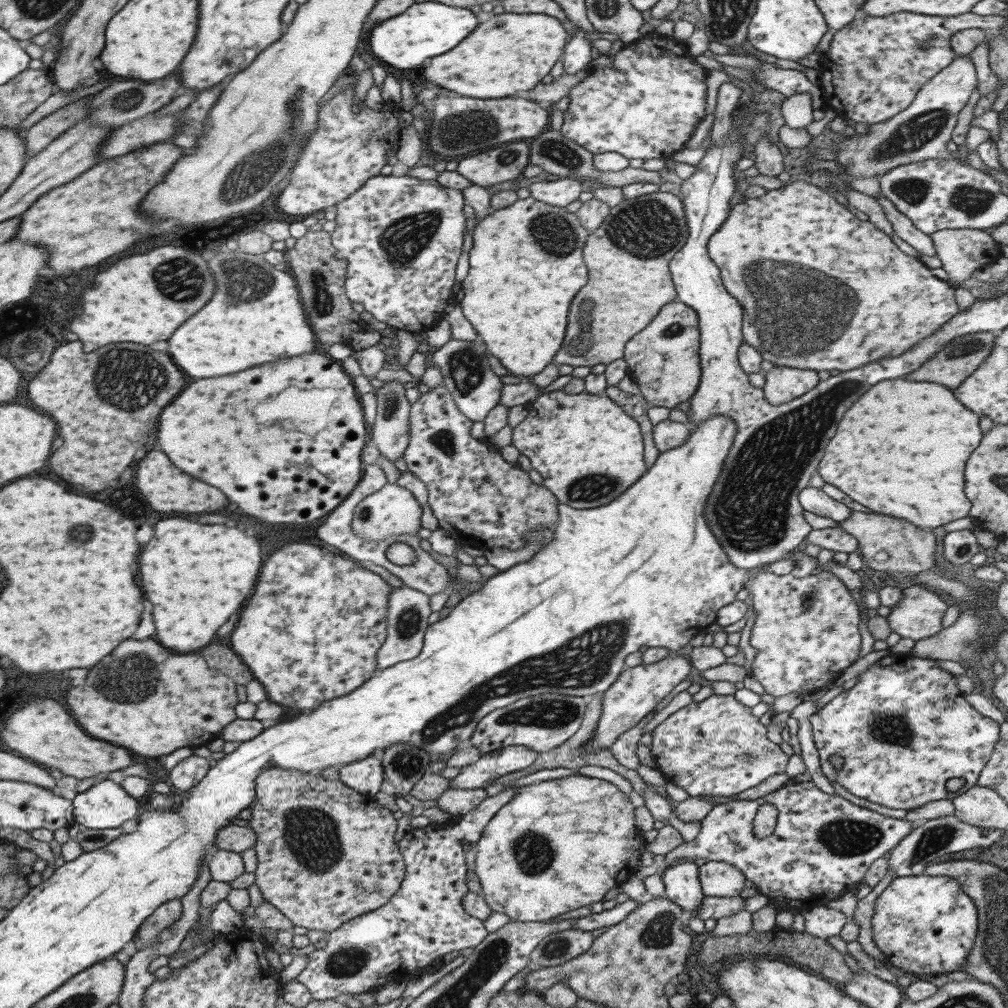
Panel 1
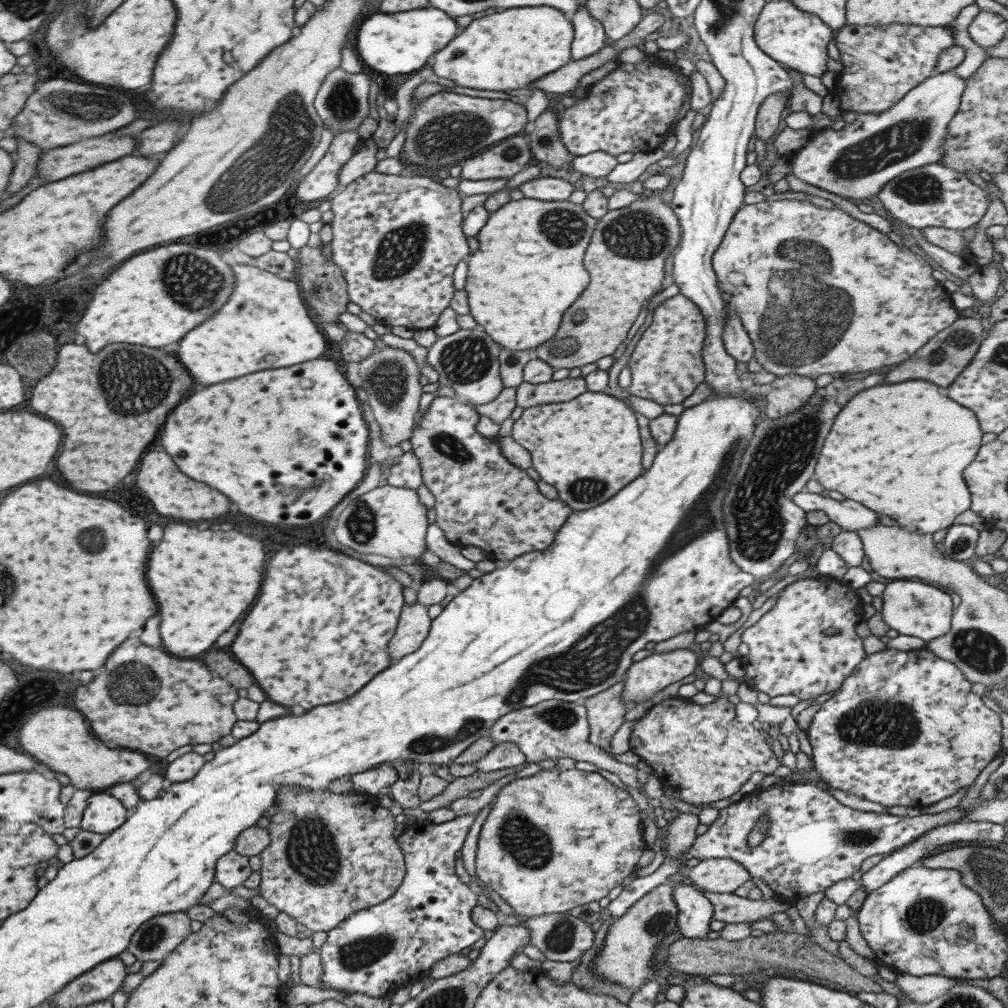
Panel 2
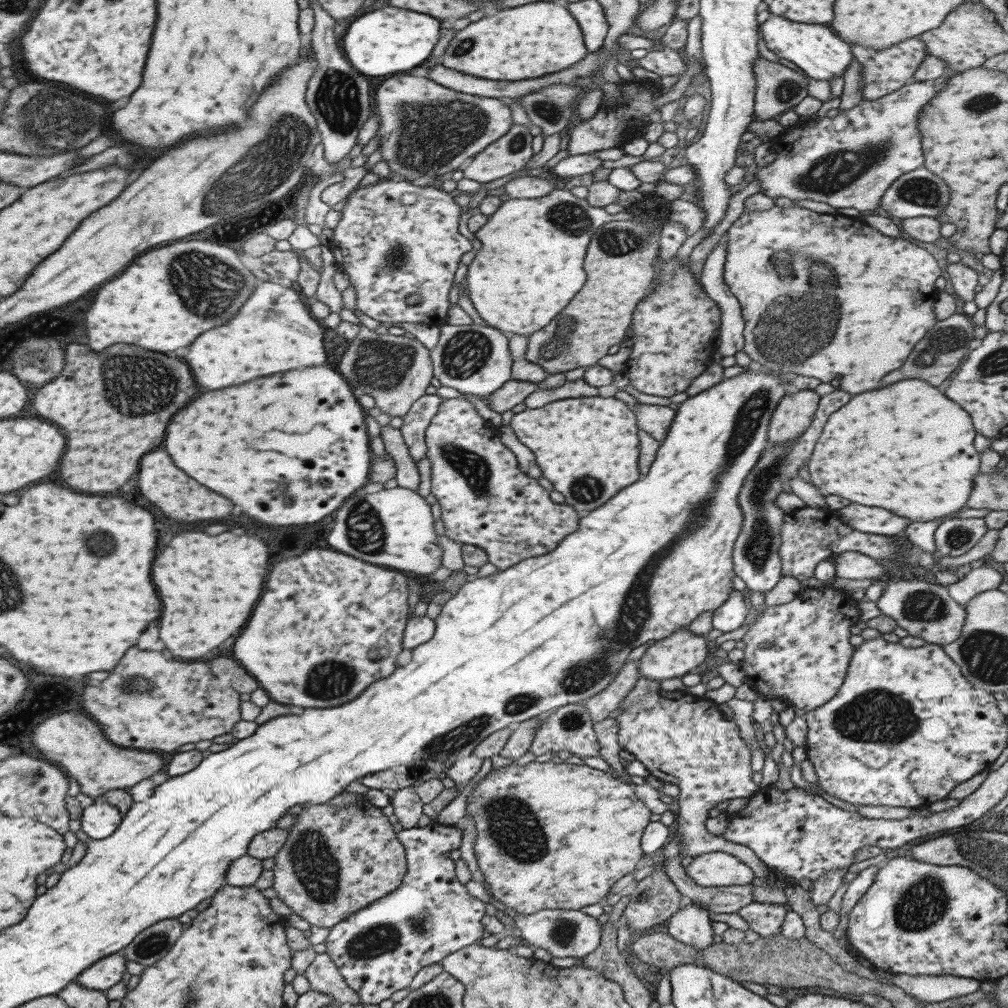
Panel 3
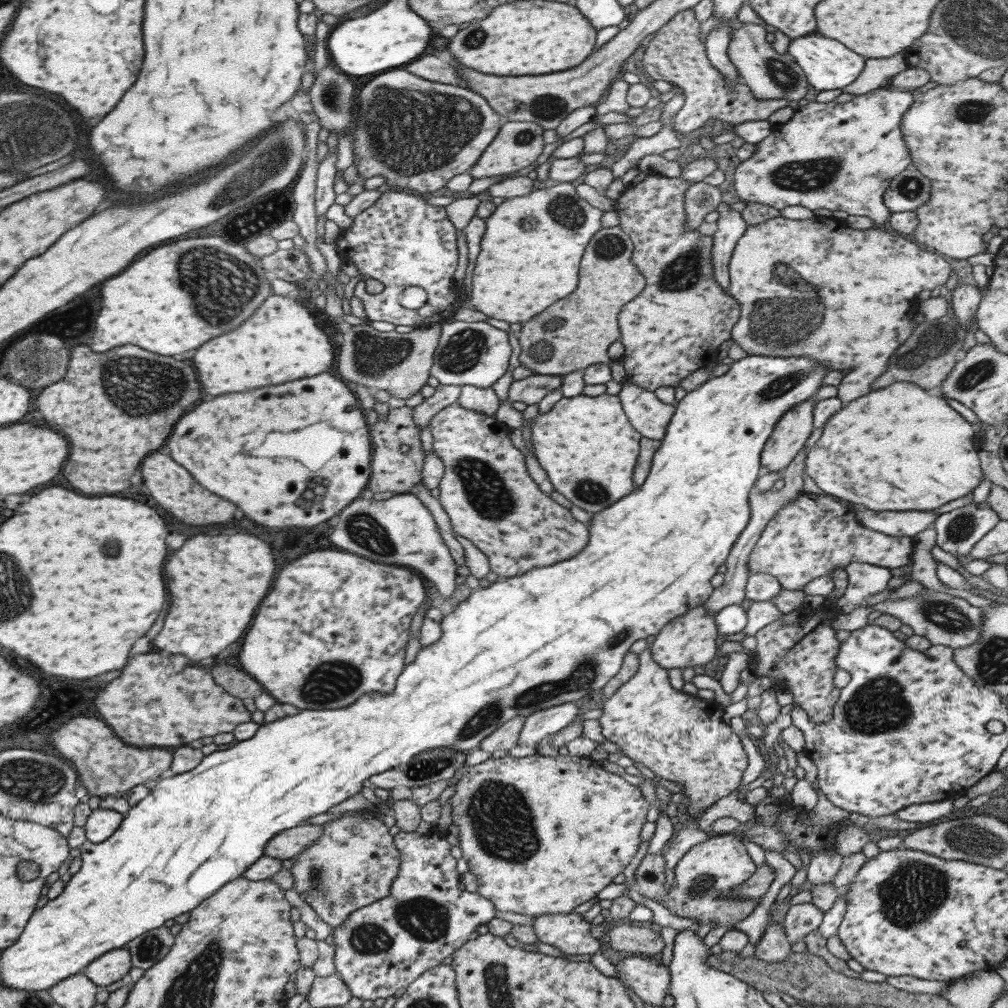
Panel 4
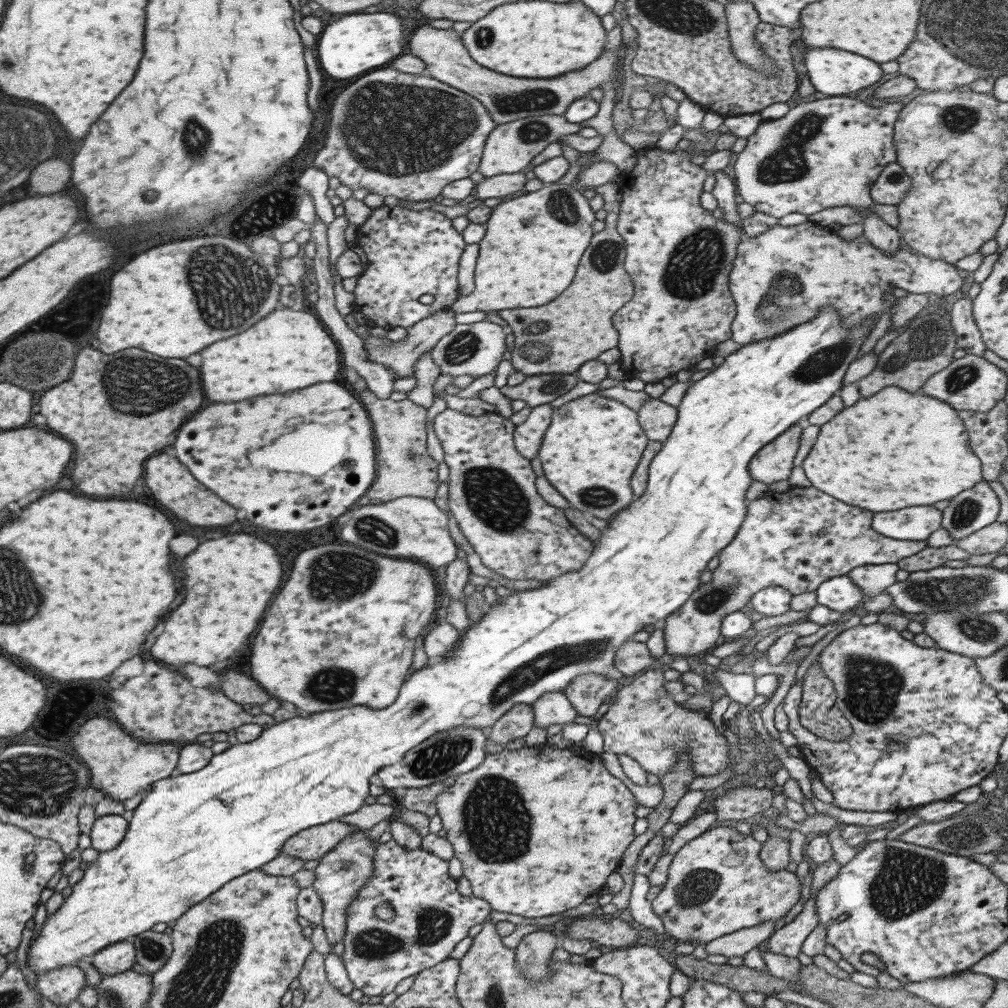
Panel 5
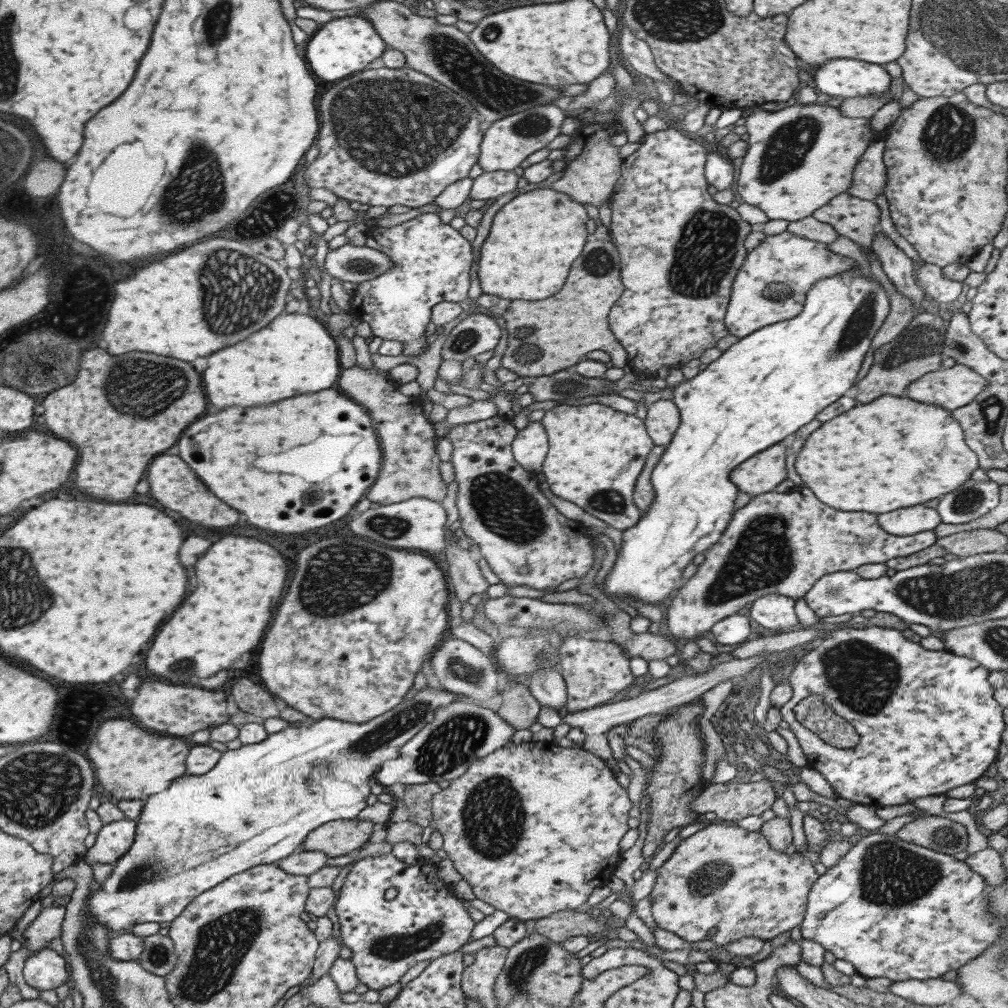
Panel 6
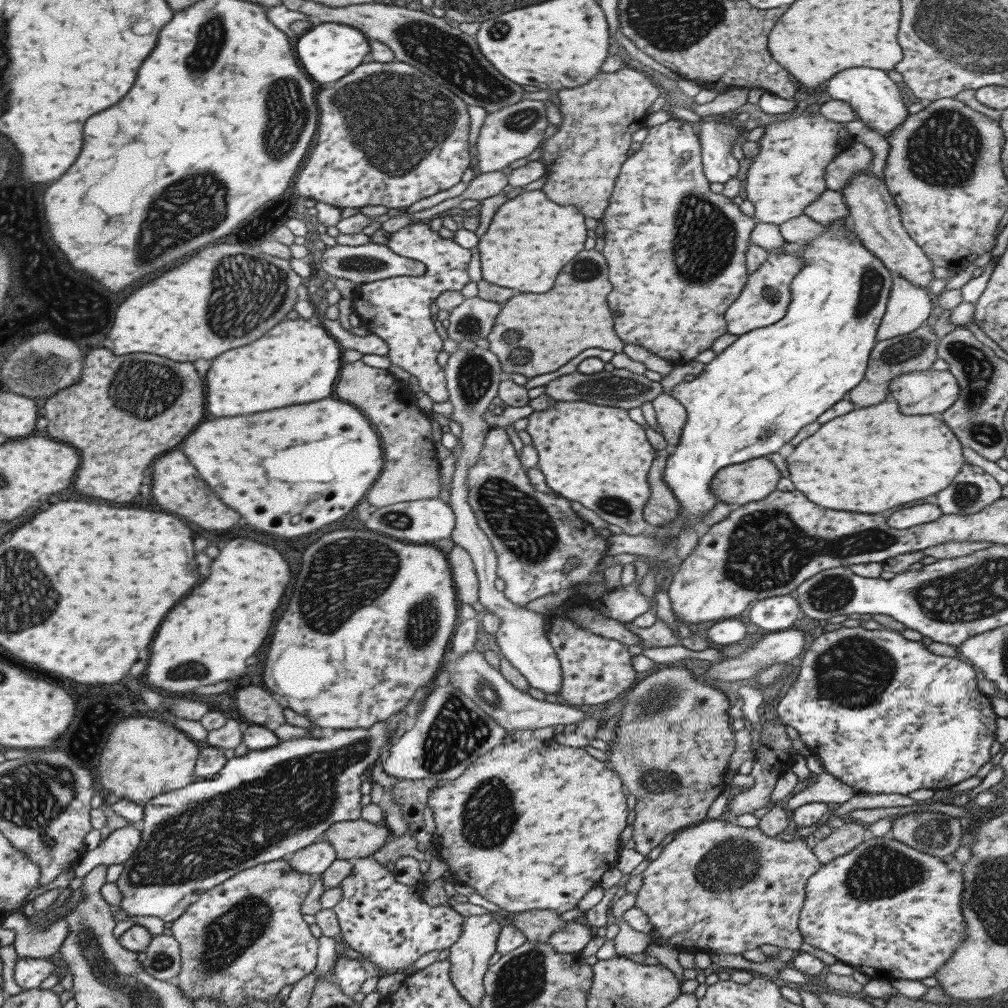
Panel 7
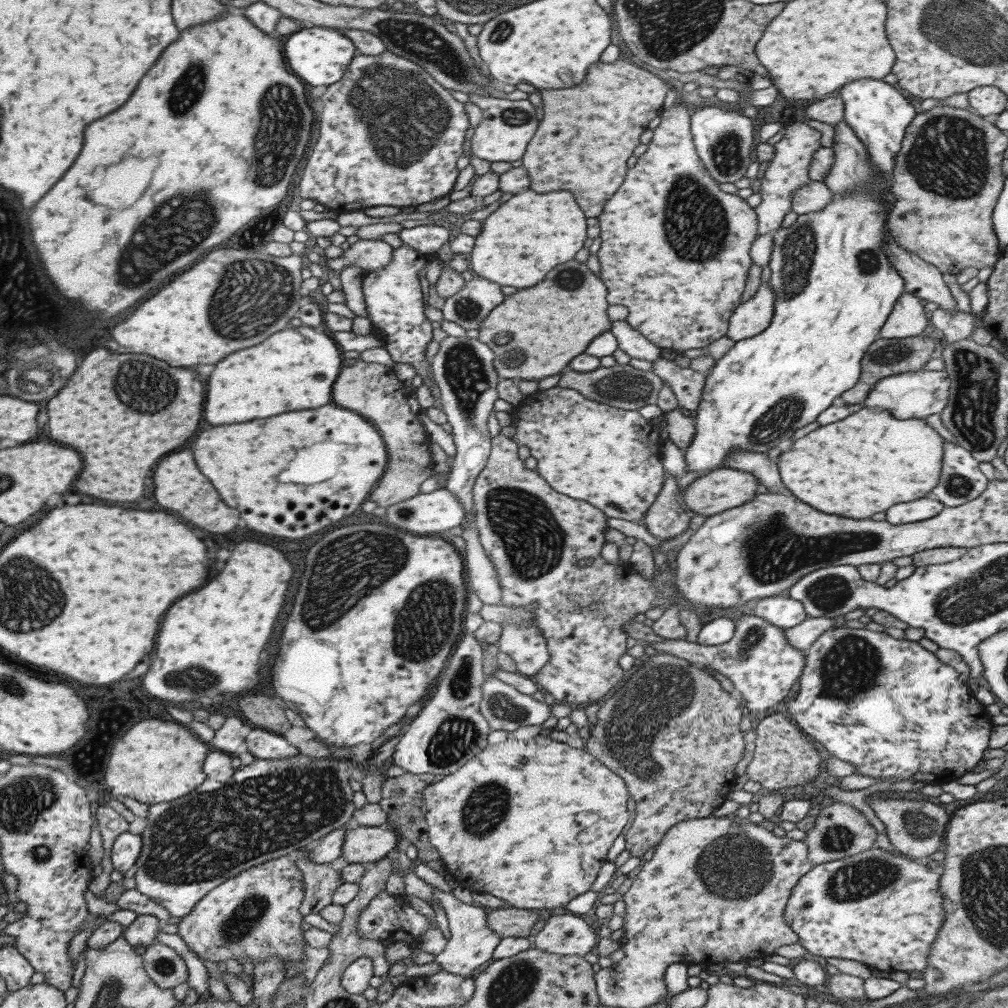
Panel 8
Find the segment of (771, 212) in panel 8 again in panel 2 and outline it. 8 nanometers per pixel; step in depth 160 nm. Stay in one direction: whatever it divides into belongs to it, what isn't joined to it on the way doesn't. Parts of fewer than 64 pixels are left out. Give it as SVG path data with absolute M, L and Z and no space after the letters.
M952 71L936 73L910 88L899 100L880 113L856 114L850 123L845 123L840 130L831 127L819 129L809 140L798 148L791 158L791 174L801 182L839 194L843 198L871 198L886 182L901 172L919 168L927 164L938 163L943 156L942 138L947 132L946 126L957 110L960 94L964 91L964 80Z

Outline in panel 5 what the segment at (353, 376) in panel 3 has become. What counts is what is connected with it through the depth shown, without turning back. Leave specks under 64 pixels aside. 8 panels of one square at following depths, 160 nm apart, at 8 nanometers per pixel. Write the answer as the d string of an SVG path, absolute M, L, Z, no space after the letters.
M449 308L434 312L431 316L407 328L408 335L400 342L392 342L387 337L367 335L367 339L361 339L368 356L367 360L373 362L373 364L379 364L379 366L382 364L384 367L387 366L389 370L393 370L393 380L413 376L413 366L417 364L419 357L424 352L430 351L438 339L445 336L456 325L453 315L454 312Z

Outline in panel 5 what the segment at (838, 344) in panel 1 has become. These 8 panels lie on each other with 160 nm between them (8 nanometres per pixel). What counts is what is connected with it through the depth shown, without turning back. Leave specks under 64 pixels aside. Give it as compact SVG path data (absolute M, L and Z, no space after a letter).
M809 221L793 226L781 226L780 224L775 224L771 228L768 228L765 232L759 234L759 236L741 239L739 244L736 246L736 255L728 274L728 289L732 299L734 300L735 307L735 314L730 324L730 338L733 342L737 342L737 344L740 345L771 338L779 333L784 333L787 329L790 329L795 325L811 320L816 315L816 312L825 305L833 307L838 312L838 315L842 318L842 323L846 329L860 323L863 318L867 319L867 316L873 316L871 319L874 320L875 324L880 313L883 312L883 300L881 300L881 297L883 294L891 293L891 288L901 288L901 290L905 290L905 292L913 294L926 294L931 292L944 297L947 294L953 294L955 290L959 290L959 286L961 286L961 284L962 280L959 277L959 273L957 273L956 267L952 264L947 264L943 260L929 258L927 256L919 255L912 250L905 251L900 248L898 248L895 252L890 252L890 254L884 254L884 252L881 252L878 248L876 248L876 246L869 244L868 240L862 234L851 241L843 241L836 232L826 230L825 227L821 227Z

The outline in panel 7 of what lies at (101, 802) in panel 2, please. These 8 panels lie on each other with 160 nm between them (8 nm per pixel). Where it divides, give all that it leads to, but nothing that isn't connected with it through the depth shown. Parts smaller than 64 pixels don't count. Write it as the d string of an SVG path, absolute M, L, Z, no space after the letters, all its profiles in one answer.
M129 826L113 830L94 850L85 850L83 857L73 864L75 877L85 877L89 871L99 864L123 864L133 855L139 845L140 831Z

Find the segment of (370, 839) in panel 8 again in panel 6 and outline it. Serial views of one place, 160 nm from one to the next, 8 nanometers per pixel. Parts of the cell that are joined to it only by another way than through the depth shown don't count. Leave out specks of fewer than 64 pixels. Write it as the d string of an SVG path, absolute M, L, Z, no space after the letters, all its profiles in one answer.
M337 819L314 828L297 852L317 850L327 858L343 856L367 843L372 823L353 819Z

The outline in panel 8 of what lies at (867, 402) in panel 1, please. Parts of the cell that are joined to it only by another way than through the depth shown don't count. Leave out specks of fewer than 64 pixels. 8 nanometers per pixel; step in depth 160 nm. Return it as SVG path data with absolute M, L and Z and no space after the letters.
M863 407L855 414L850 413L843 422L821 426L795 440L789 450L779 454L775 463L783 488L797 500L825 514L861 520L877 514L877 510L883 512L893 504L911 502L931 492L940 475L943 442L923 419L897 420L887 411Z

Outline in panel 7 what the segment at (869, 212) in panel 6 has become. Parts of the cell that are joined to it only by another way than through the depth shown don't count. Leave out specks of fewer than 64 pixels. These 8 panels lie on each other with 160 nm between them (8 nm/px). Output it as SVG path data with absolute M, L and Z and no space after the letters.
M823 189L819 197L802 208L802 214L825 226L835 219L847 218L848 210L839 191Z

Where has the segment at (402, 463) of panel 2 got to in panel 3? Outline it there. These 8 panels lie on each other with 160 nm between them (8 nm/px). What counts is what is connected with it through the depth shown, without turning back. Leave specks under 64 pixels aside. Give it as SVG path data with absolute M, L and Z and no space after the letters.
M425 394L417 398L402 416L403 424L399 428L401 438L407 445L409 456L415 464L418 463L419 459L425 457L424 433L430 424L431 417L439 409L441 400L437 394Z

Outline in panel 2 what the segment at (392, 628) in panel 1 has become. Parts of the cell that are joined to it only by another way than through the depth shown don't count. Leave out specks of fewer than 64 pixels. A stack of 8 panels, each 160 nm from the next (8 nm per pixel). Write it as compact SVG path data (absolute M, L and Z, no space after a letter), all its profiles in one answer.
M416 601L413 605L404 603L393 637L387 643L389 656L401 658L413 652L427 637L430 622L427 606Z

